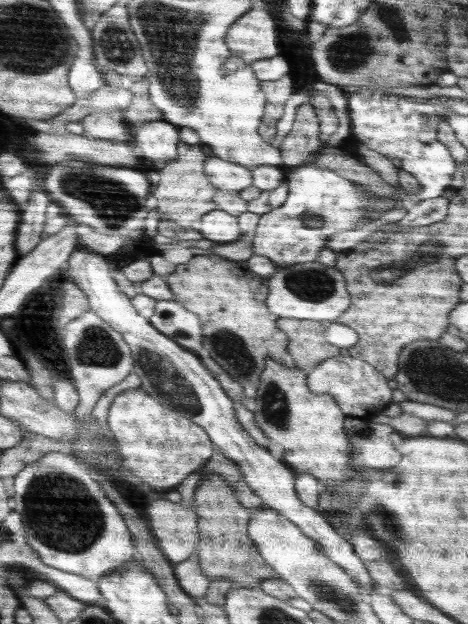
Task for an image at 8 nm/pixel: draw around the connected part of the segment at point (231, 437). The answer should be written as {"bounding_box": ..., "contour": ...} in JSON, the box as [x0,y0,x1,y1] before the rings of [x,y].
{"bounding_box":[61,248,376,594],"contour":[[[76,248],[70,254],[66,269],[61,274],[76,286],[80,286],[80,290],[87,296],[89,308],[122,335],[130,347],[134,359],[132,372],[140,377],[140,387],[152,398],[156,398],[156,402],[160,402],[162,406],[180,412],[184,418],[194,420],[198,426],[205,429],[210,440],[219,446],[230,462],[238,463],[243,480],[264,504],[299,526],[301,531],[315,540],[337,565],[347,570],[347,573],[359,584],[361,593],[370,594],[376,584],[369,575],[364,561],[354,552],[345,538],[342,538],[322,516],[318,516],[316,508],[306,506],[298,498],[295,489],[296,474],[290,472],[284,462],[273,457],[268,448],[258,446],[240,426],[233,409],[235,402],[222,390],[216,377],[200,362],[200,356],[194,356],[188,349],[172,342],[168,336],[150,325],[149,320],[142,318],[136,312],[130,304],[130,298],[124,296],[118,290],[116,282],[110,278],[108,258],[84,248]]]}

